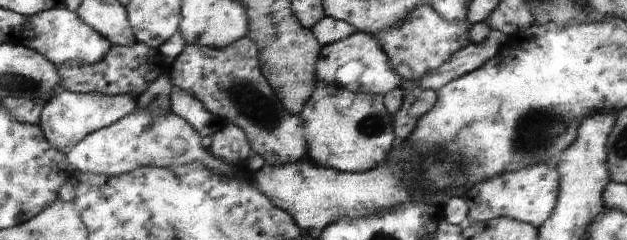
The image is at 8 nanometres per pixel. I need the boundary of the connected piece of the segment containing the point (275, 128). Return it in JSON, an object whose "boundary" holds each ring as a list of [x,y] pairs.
{"boundary":[[[248,35],[225,48],[207,48],[206,46],[186,44],[181,54],[172,62],[172,71],[169,77],[173,88],[179,87],[181,90],[193,94],[197,100],[201,100],[218,123],[229,122],[241,128],[248,137],[253,154],[259,154],[267,164],[273,164],[273,166],[293,164],[299,162],[308,152],[304,121],[301,120],[300,115],[290,113],[277,98],[275,91],[261,72],[259,51],[259,46]]]}

